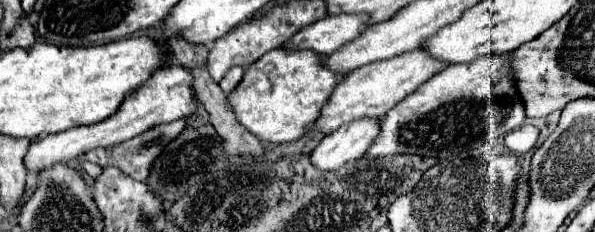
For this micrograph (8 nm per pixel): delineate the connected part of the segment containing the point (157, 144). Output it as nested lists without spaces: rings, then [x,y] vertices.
[[[184,118],[170,124],[160,124],[118,146],[90,150],[86,158],[98,166],[116,166],[134,180],[146,182],[146,178],[150,176],[152,162],[160,156],[164,146],[172,142],[172,138],[176,138],[182,130]]]

